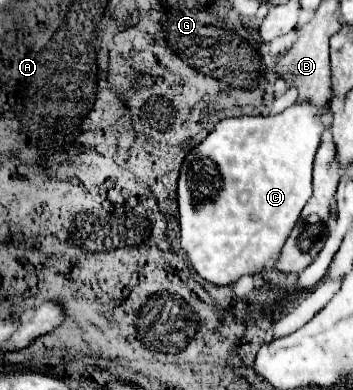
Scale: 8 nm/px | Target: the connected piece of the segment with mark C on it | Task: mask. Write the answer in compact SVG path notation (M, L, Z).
M301 104L301 106L291 106L287 110L283 110L281 114L275 116L239 116L239 118L223 118L215 124L215 128L207 134L207 138L197 144L193 150L187 152L181 170L179 170L179 182L177 182L177 202L179 202L179 224L181 224L181 250L187 254L191 266L195 268L195 272L207 280L209 284L215 286L229 286L231 282L239 280L241 276L255 276L261 274L265 268L269 268L271 264L275 264L281 256L281 250L303 210L303 206L307 204L307 200L311 198L311 168L313 168L313 156L315 150L319 146L321 134L325 130L327 122L323 118L323 112L317 110L315 106L309 104Z

